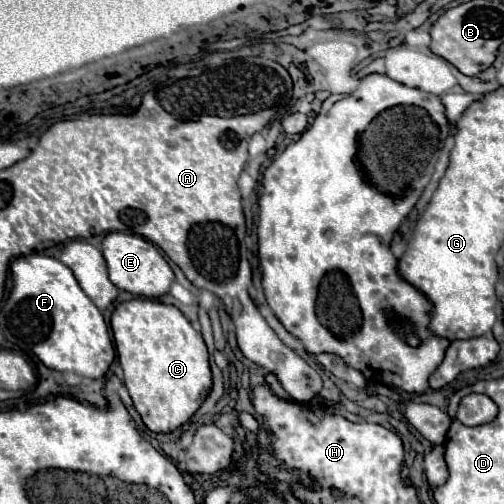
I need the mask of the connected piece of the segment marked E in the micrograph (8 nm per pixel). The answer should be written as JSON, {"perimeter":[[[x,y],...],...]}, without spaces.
{"perimeter":[[[108,232],[102,240],[102,254],[108,264],[108,276],[110,280],[130,294],[138,294],[144,298],[158,298],[170,290],[170,284],[174,282],[174,272],[168,266],[168,262],[162,258],[162,254],[156,250],[156,246],[136,234],[122,234],[122,232]]]}

